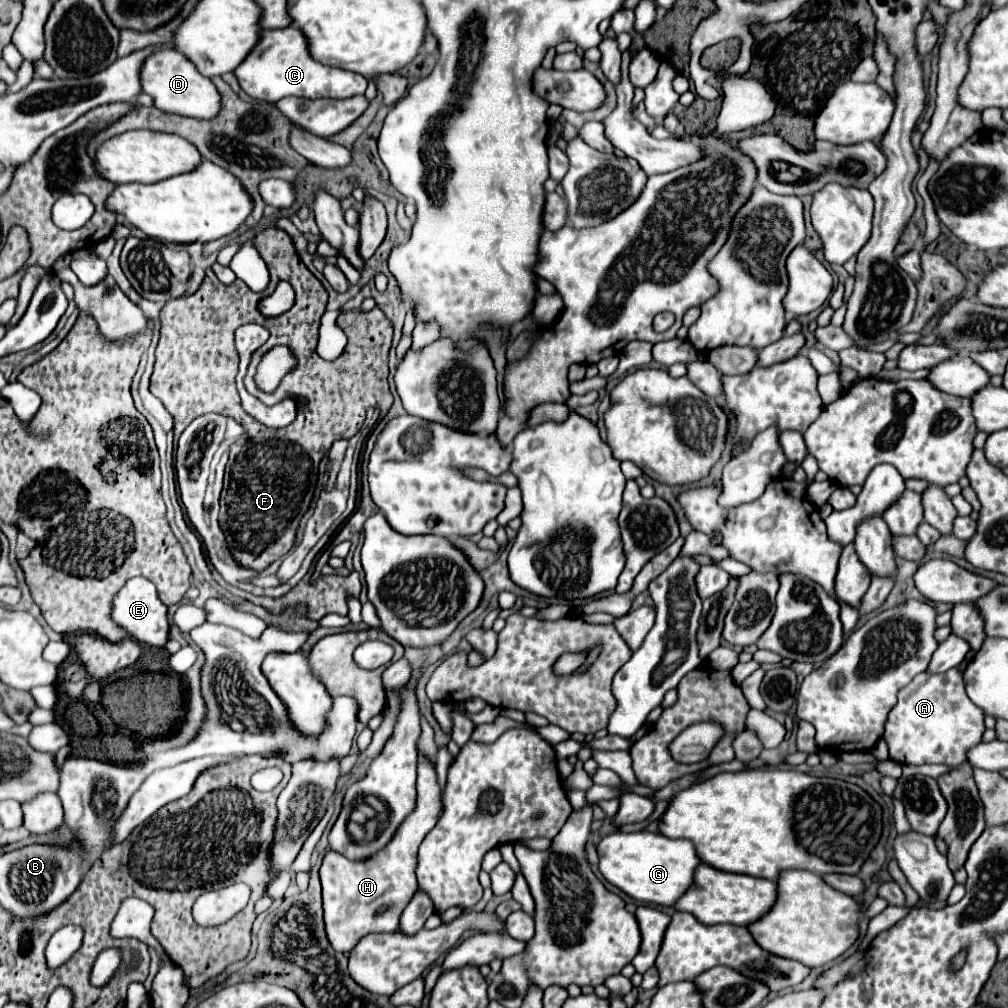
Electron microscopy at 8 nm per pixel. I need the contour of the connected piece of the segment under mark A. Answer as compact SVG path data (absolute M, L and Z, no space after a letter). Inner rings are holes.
M952 668L944 674L918 674L912 678L910 684L906 684L898 692L898 702L890 710L886 726L884 726L884 738L890 748L890 758L900 764L946 764L946 766L958 766L966 760L966 752L970 746L976 746L982 742L984 732L984 712L970 702L962 672L958 668Z

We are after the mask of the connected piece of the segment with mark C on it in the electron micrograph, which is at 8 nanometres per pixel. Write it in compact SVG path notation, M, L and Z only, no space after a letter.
M286 26L282 30L262 30L258 46L250 50L248 58L240 62L234 70L240 88L254 100L266 100L276 104L280 98L298 96L298 98L350 98L364 94L368 82L362 74L348 70L338 70L314 62L308 54L308 44L304 34L296 26Z

